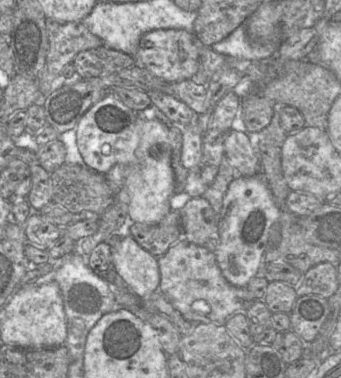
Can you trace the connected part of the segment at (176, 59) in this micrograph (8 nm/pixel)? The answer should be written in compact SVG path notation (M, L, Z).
M158 29L145 33L139 42L134 57L135 64L140 64L153 75L167 82L180 82L191 79L199 69L199 51L201 45L194 35L183 29Z

